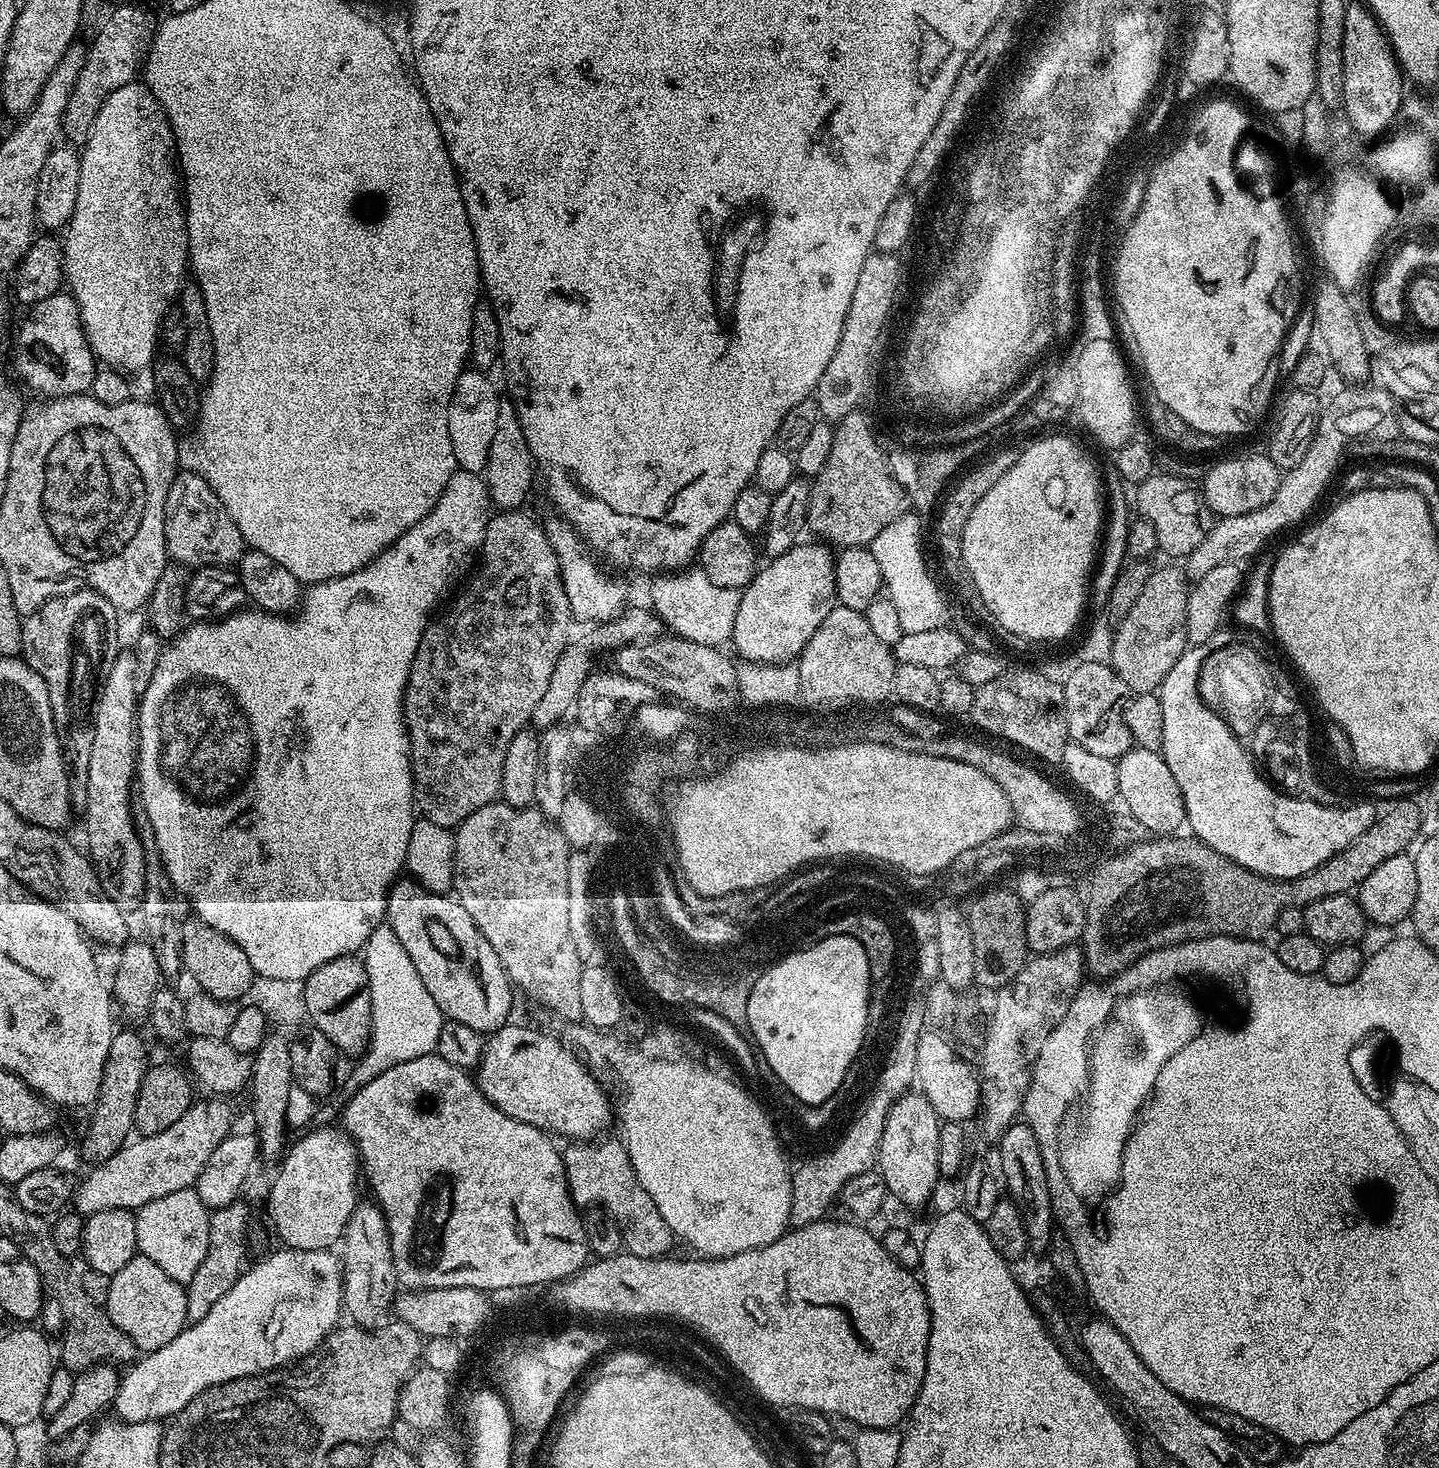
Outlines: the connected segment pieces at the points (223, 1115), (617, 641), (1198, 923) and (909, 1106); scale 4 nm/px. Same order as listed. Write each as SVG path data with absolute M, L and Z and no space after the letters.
M224 1098L204 1099L208 1100L197 1099L186 1114L182 1114L174 1126L162 1130L162 1134L140 1136L125 1143L109 1160L99 1161L93 1167L96 1169L75 1185L75 1211L87 1218L102 1210L135 1210L176 1190L193 1187L206 1162L210 1162L210 1154L218 1150L218 1142L233 1131L229 1101Z
M629 607L618 618L597 623L593 627L596 629L593 632L586 633L577 644L576 641L569 643L554 666L554 674L550 674L550 686L546 686L546 694L542 694L542 702L538 702L538 706L534 706L534 714L530 721L533 729L552 730L561 723L563 714L566 710L574 707L584 680L593 671L592 659L595 658L596 652L604 652L607 648L615 650L621 644L655 640L657 636L661 635L662 623L659 617L652 610L645 608Z
M1415 799L1397 800L1385 808L1388 809L1381 811L1376 821L1362 830L1362 834L1358 834L1358 838L1354 838L1346 850L1334 854L1334 858L1326 858L1322 866L1314 866L1314 870L1293 880L1271 880L1268 876L1259 876L1257 872L1246 870L1230 858L1218 854L1210 846L1191 842L1191 835L1188 834L1172 834L1169 843L1151 844L1151 847L1144 845L1135 852L1112 860L1096 875L1095 887L1092 889L1087 941L1082 945L1087 975L1097 981L1108 981L1154 950L1211 936L1263 941L1264 935L1275 929L1282 910L1305 908L1310 902L1318 902L1318 898L1334 898L1359 889L1362 881L1370 878L1370 873L1378 870L1386 858L1408 852L1421 835L1420 815Z
M909 1090L898 1098L898 1102L894 1102L888 1115L886 1130L882 1130L878 1161L878 1170L886 1182L893 1201L901 1200L908 1208L920 1208L931 1198L932 1191L936 1188L936 1180L941 1179L938 1170L938 1130L941 1123L942 1121L937 1116L933 1106L919 1090Z

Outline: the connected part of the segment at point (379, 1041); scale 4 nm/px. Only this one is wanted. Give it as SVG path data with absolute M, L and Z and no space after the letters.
M381 926L374 929L364 944L362 959L372 1003L372 1038L359 1061L360 1069L344 1080L345 1093L348 1094L357 1092L392 1066L435 1053L438 1034L446 1019L438 1002L430 998L430 990L426 990L422 978L418 978L418 970L414 970L410 954L406 954L392 928Z

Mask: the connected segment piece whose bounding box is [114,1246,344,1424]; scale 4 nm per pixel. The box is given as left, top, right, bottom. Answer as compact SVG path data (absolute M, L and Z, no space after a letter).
M283 1246L277 1249L277 1252L262 1257L253 1268L252 1265L245 1267L234 1286L230 1286L214 1306L210 1306L206 1318L191 1321L174 1342L166 1342L166 1346L141 1355L121 1375L114 1401L114 1412L119 1419L127 1424L167 1421L208 1388L238 1378L287 1369L319 1349L332 1329L337 1327L339 1320L336 1319L342 1316L344 1274L341 1261L337 1257L335 1260L328 1250L294 1250Z

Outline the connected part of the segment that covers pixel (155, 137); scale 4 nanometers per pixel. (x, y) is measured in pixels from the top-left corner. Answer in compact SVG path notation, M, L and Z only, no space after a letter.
M133 82L114 90L106 102L102 102L102 110L98 110L98 118L94 118L94 126L88 131L88 139L83 141L80 152L80 177L78 178L78 202L74 202L74 214L66 225L68 237L63 237L62 251L64 253L64 278L67 291L76 299L80 307L80 321L88 344L101 365L116 368L125 374L151 369L154 359L158 355L158 345L162 340L164 320L168 317L174 301L179 297L180 289L185 283L184 271L190 268L188 254L188 222L186 209L182 199L182 177L178 167L176 155L176 139L168 121L164 108L154 98L154 94L143 82Z

